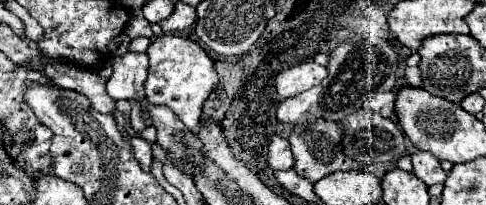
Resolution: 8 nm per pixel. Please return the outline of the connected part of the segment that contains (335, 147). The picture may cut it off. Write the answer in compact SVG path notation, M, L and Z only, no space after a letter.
M318 118L316 122L310 122L310 124L298 124L294 126L288 142L290 142L290 150L294 154L294 170L308 178L310 182L316 182L320 178L324 178L326 174L330 172L336 172L336 170L372 170L360 162L354 162L352 158L348 158L344 152L342 152L342 136L344 136L344 128L340 122L334 122L334 120L322 120Z

